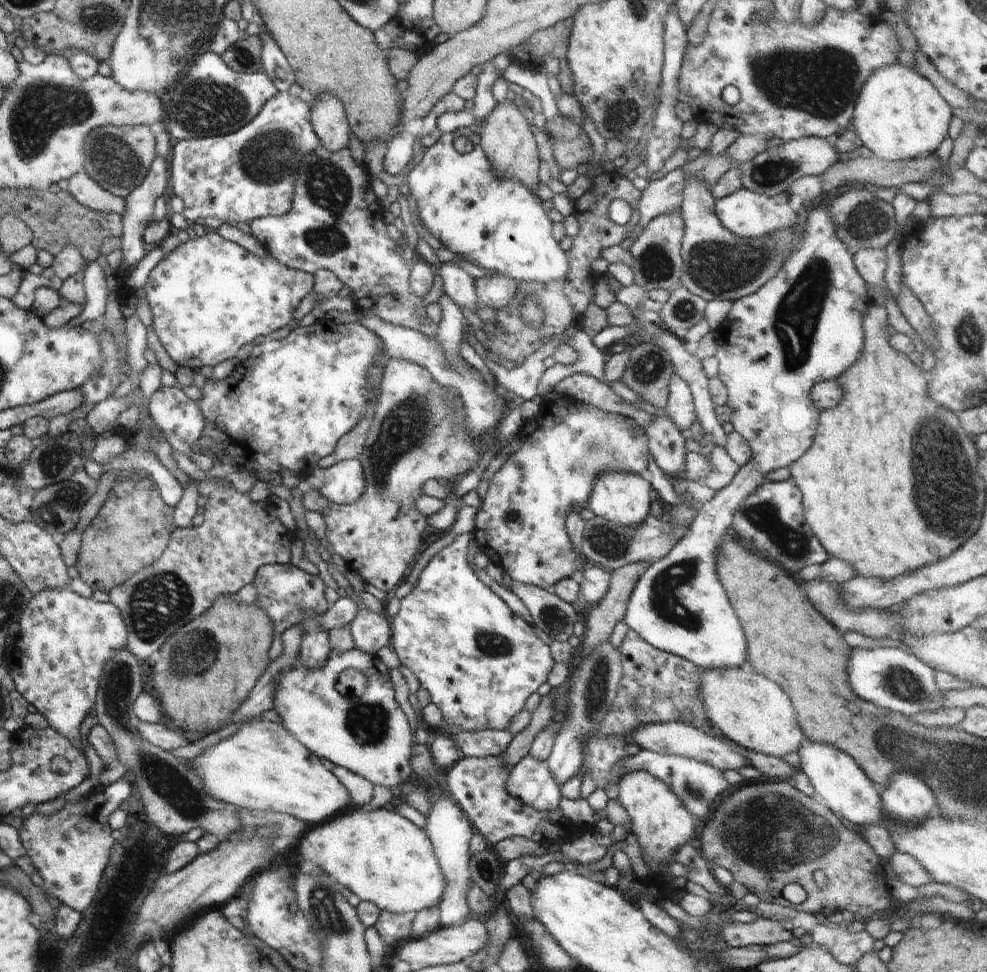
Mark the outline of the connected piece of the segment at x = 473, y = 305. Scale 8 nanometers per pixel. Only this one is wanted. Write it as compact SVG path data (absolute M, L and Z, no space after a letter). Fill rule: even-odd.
M451 262L441 263L437 272L442 278L442 288L460 308L468 308L472 312L478 308L479 300L474 288L474 279L467 274L458 264Z

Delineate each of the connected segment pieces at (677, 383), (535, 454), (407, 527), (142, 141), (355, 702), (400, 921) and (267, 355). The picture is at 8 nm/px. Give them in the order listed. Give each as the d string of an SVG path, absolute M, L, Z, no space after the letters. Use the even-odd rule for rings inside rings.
M674 374L668 382L668 402L665 409L680 430L690 429L697 419L690 386L678 374Z
M543 397L543 409L540 411L538 408L538 412L527 419L521 428L518 438L522 443L515 452L510 451L507 461L489 480L486 497L477 508L474 528L470 533L474 534L474 540L488 560L500 566L511 580L552 590L557 582L578 575L588 564L582 554L572 550L565 524L576 504L586 507L598 472L616 462L618 470L648 477L648 458L651 454L643 429L632 430L621 416L599 410L591 404L585 403L582 407L578 399L574 404L564 404L560 400L552 402Z
M389 358L384 368L374 422L360 456L366 482L364 492L354 504L330 503L322 516L326 524L326 540L342 557L351 576L358 572L368 585L389 593L405 580L420 554L418 550L427 526L426 517L416 510L416 500L422 496L422 486L428 480L452 480L454 476L465 476L480 466L482 458L475 452L474 444L464 430L464 410L456 406L452 398L442 398L444 387L428 374L424 366L404 358Z
M146 124L138 126L100 126L91 130L84 138L83 150L86 159L82 168L100 188L113 195L126 198L146 180L150 162L156 156L154 150L154 134Z
M356 646L340 652L330 650L324 666L320 668L308 668L296 658L294 666L282 674L282 678L276 684L276 690L272 694L274 698L274 710L278 714L282 725L300 744L303 744L312 754L319 758L326 758L336 766L342 766L354 774L366 778L373 786L384 788L396 788L412 778L410 766L410 754L412 754L413 733L408 724L406 715L398 706L394 698L394 687L390 681L389 668L384 665L378 655L366 654L358 650ZM344 670L358 670L368 678L368 686L360 698L344 696L337 689L338 676Z
M380 911L375 927L382 940L391 948L412 938L412 920L416 913L392 914L388 911Z
M330 318L319 319L314 324L308 326L300 325L293 329L283 340L273 340L271 338L259 339L254 343L250 357L240 362L232 374L229 373L226 378L219 381L208 378L204 387L200 388L202 398L196 400L196 404L198 404L198 408L202 412L202 418L204 418L202 436L210 437L212 442L216 442L216 446L223 450L223 454L227 455L228 460L235 464L234 470L242 469L248 472L256 472L259 468L272 473L280 473L282 470L285 470L288 473L294 472L299 475L308 476L313 470L314 465L324 456L334 452L340 438L344 434L348 434L356 426L358 418L362 418L360 414L366 410L368 396L370 396L368 378L366 378L368 376L368 368L376 364L378 354L385 353L384 343L375 332L372 332L360 323L340 324Z

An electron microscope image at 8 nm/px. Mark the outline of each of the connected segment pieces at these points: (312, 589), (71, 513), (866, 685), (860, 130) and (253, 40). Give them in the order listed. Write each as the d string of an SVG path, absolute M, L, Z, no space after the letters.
M292 563L286 565L264 565L256 572L253 580L258 592L258 598L254 606L264 610L268 618L272 618L274 625L273 639L269 648L270 658L279 655L282 634L287 627L296 626L302 622L304 616L314 616L314 614L324 614L329 607L324 597L324 582L320 575L312 575Z
M72 479L40 488L34 495L30 506L33 522L46 532L53 534L71 533L80 510L88 500L84 486Z
M898 647L856 648L848 664L850 684L860 698L906 716L916 716L920 712L932 712L942 707L942 691L936 686L934 674L931 666Z
M896 62L874 70L864 82L853 110L857 135L874 157L886 161L915 159L934 153L949 136L952 107L916 69Z
M258 35L245 36L232 44L222 56L226 66L239 73L257 73L262 70L262 40Z

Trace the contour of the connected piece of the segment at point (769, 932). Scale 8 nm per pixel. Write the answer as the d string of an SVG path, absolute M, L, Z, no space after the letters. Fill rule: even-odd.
M756 918L750 923L729 923L721 930L724 940L730 947L745 946L770 946L770 944L780 944L792 940L792 931L782 927L780 922L767 918Z

